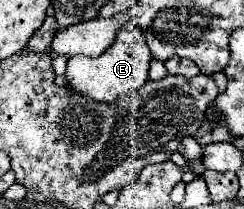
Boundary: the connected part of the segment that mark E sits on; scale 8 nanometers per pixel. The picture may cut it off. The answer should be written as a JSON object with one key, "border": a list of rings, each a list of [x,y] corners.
{"border":[[[128,23],[118,31],[112,47],[108,47],[108,51],[104,51],[102,55],[94,59],[86,55],[70,57],[66,67],[66,77],[68,77],[70,89],[74,89],[76,93],[108,103],[108,101],[120,99],[126,93],[138,91],[148,79],[150,61],[152,61],[152,55],[140,27],[136,23]]]}

